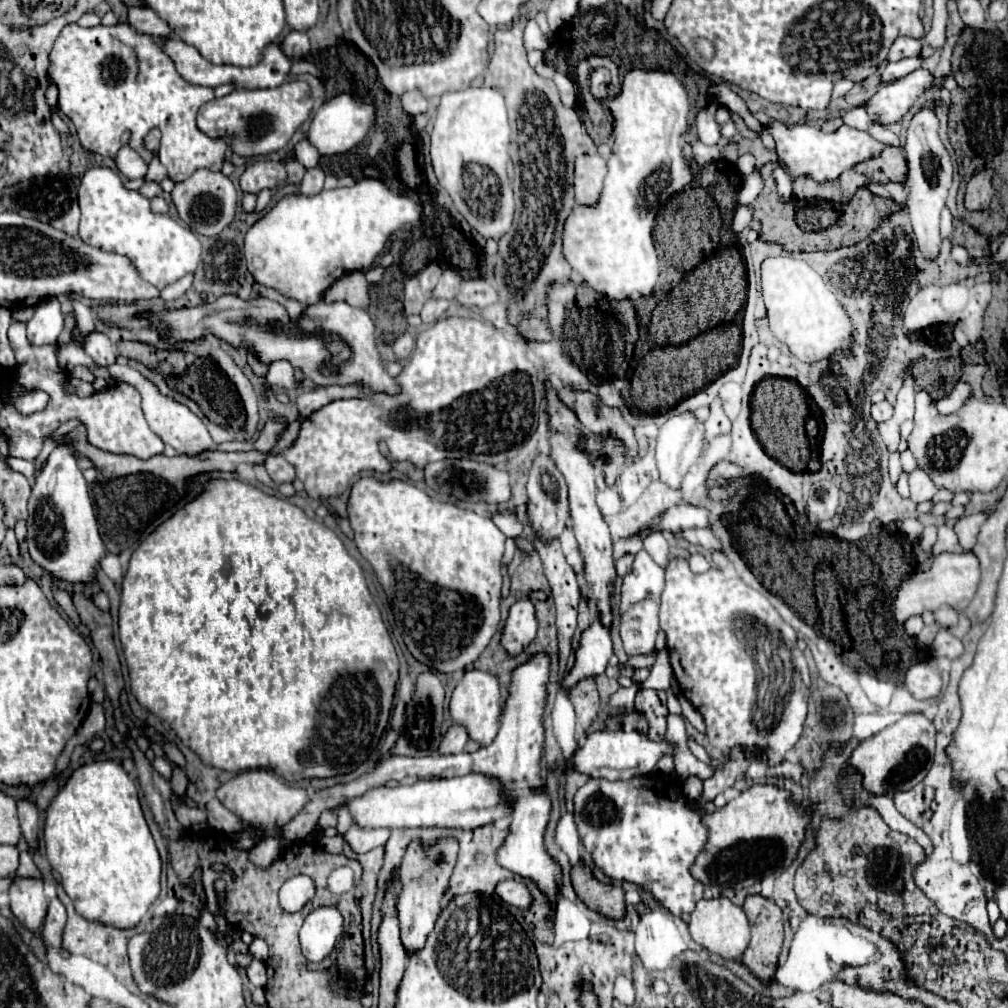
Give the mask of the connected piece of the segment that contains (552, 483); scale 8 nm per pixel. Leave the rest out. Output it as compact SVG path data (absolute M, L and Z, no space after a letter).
M543 454L535 458L531 474L529 474L529 482L527 482L527 496L529 496L527 518L529 518L531 530L535 532L535 536L545 544L559 538L569 526L569 500L567 500L565 478L561 476L561 472L557 470L551 458Z

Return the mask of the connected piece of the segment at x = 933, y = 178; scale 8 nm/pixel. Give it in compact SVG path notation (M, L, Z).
M921 106L907 128L905 144L903 144L905 160L907 160L907 176L903 180L903 188L907 190L907 208L911 214L913 230L917 236L917 244L921 252L933 260L939 254L941 234L939 234L939 214L945 206L947 192L953 180L953 164L951 156L939 136L939 118L937 112L929 106Z

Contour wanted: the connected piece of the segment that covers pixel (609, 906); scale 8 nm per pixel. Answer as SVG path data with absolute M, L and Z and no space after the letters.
M575 864L571 870L571 882L577 892L577 896L599 914L607 918L623 918L625 916L625 900L623 900L623 888L609 886L599 882L591 870L585 864Z

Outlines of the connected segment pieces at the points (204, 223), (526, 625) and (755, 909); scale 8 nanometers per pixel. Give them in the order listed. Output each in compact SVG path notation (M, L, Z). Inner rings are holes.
M201 168L193 172L183 182L177 182L171 192L173 204L181 216L181 220L197 234L215 236L225 226L229 226L237 212L237 192L233 182L223 172L209 172L207 168Z
M529 598L517 600L511 610L509 618L505 622L503 634L501 634L501 646L509 656L519 656L525 648L529 648L537 636L537 616L535 606Z
M753 894L753 896L747 896L745 898L745 904L743 904L743 910L749 918L749 924L751 924L751 942L747 946L747 950L743 952L741 956L741 962L757 976L761 978L763 982L769 982L775 974L775 968L777 968L777 956L781 952L781 946L783 946L783 912L781 908L761 896L761 894Z

